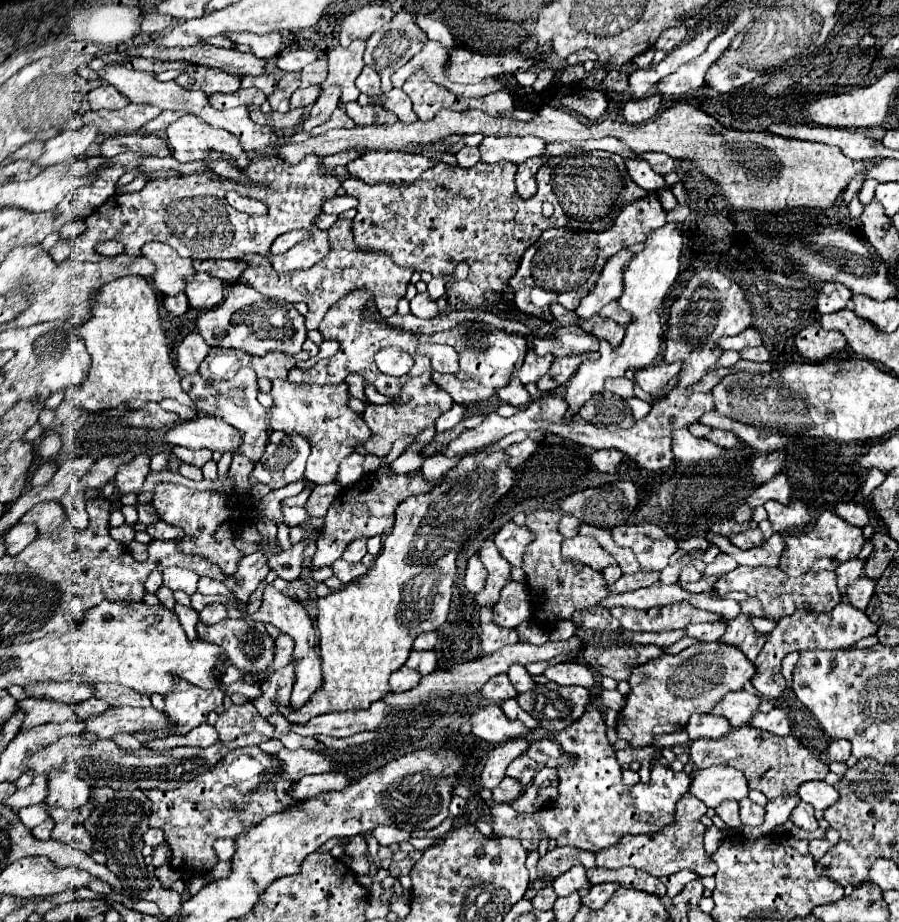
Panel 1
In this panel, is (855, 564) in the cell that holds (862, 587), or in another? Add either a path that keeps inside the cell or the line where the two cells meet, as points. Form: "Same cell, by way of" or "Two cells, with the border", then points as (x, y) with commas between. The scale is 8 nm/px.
Two cells, with the border (844, 596), (846, 592), (846, 587), (853, 580), (856, 580), (858, 579), (858, 577), (863, 576)

